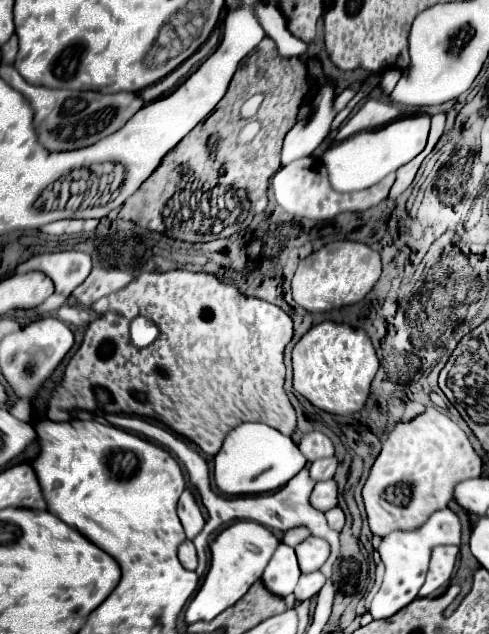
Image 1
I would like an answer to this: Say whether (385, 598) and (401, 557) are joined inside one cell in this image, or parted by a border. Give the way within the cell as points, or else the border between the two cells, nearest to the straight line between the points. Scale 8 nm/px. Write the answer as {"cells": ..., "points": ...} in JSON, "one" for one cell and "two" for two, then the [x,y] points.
{"cells":"one","points":[[392,579]]}

